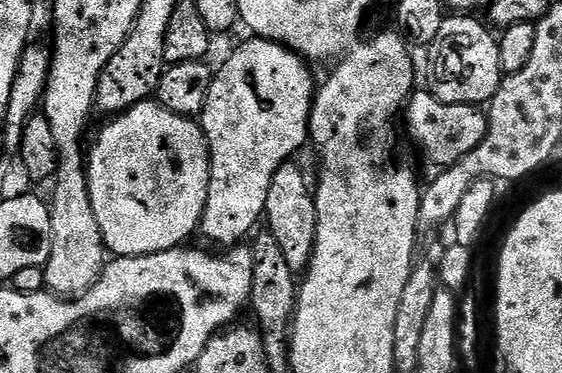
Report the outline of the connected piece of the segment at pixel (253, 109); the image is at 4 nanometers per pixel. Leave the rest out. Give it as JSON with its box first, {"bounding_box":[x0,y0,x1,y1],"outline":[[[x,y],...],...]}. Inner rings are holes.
{"bounding_box":[198,37,318,249],"outline":[[[248,37],[213,74],[204,111],[198,117],[200,126],[204,128],[208,156],[212,162],[208,204],[200,218],[198,231],[210,242],[217,243],[220,246],[217,248],[231,249],[257,230],[256,222],[264,219],[266,197],[270,197],[274,173],[278,173],[280,166],[295,156],[292,154],[303,143],[309,142],[308,122],[312,116],[312,100],[316,98],[318,83],[312,80],[312,71],[307,66],[311,67],[296,52],[280,43]]]}

